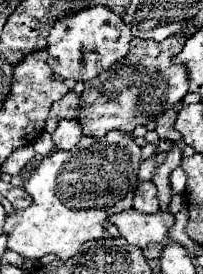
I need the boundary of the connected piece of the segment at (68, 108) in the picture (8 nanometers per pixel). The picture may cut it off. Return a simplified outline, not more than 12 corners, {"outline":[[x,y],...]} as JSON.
{"outline":[[70,90],[52,104],[46,132],[54,132],[62,118],[74,118],[80,94]]}

